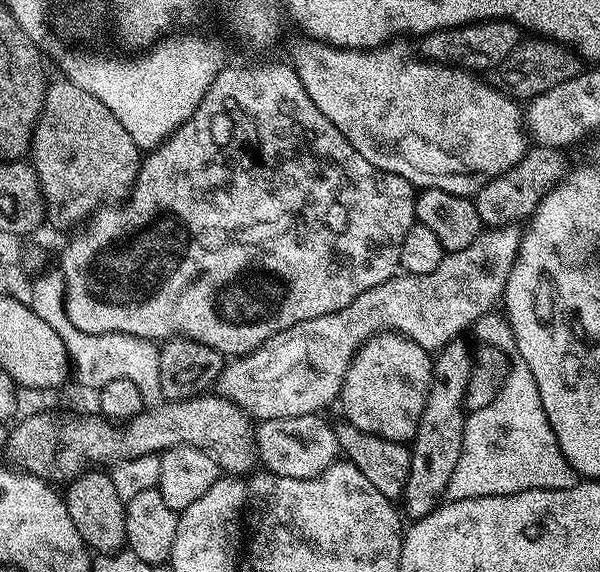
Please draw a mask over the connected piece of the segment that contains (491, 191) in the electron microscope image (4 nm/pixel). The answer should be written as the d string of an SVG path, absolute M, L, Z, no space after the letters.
M530 146L525 156L511 169L507 169L499 177L495 177L483 189L479 189L475 202L479 209L479 217L486 228L517 225L528 220L533 211L543 201L543 197L565 178L567 166L560 150L556 147Z

